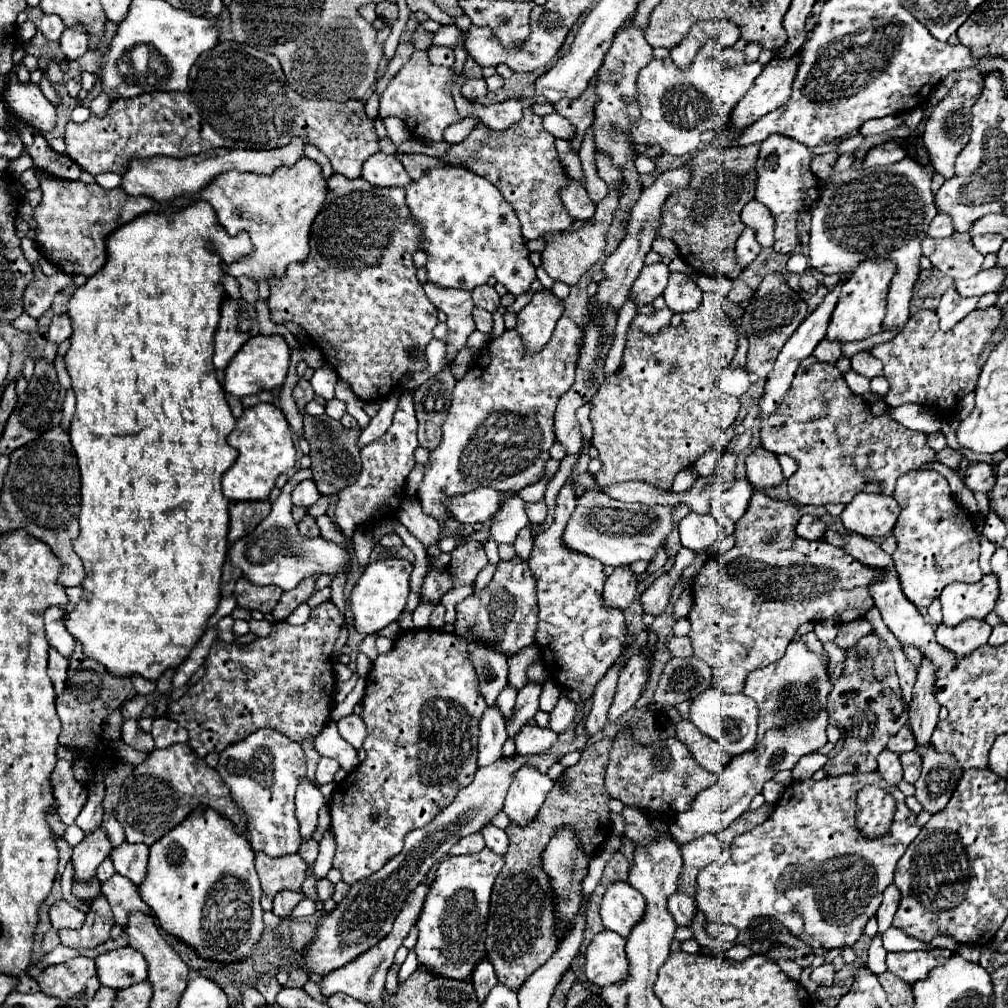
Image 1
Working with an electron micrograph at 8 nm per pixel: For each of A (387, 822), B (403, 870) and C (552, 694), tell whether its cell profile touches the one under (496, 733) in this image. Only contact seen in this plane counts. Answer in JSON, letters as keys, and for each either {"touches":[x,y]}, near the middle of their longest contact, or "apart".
{"A":{"touches":[477,736]},"B":{"touches":[490,763]},"C":"apart"}

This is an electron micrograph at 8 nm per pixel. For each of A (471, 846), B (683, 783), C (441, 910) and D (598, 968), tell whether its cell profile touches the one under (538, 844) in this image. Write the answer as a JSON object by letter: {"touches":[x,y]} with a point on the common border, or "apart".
{"A":"apart","B":{"touches":[606,768]},"C":{"touches":[489,907]},"D":"apart"}

